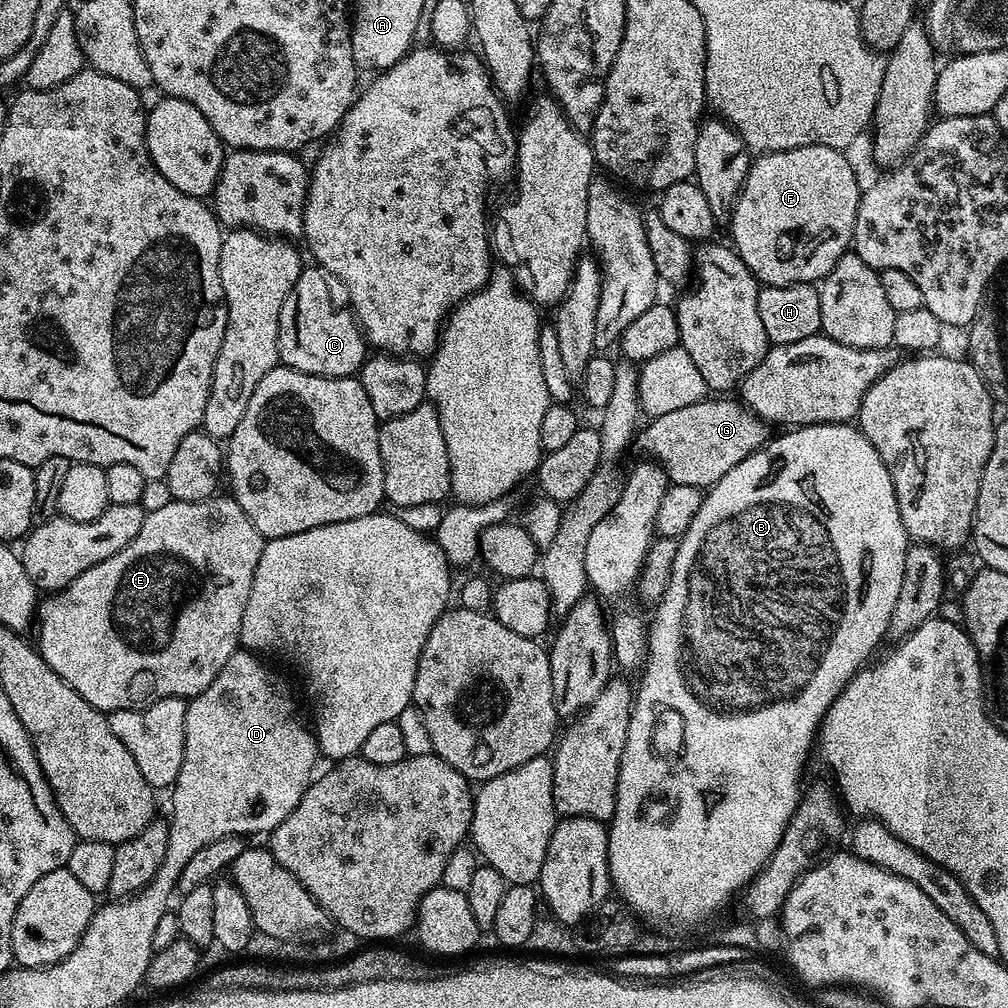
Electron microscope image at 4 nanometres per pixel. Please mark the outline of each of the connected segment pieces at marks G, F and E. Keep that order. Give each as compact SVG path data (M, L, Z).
M705 398L682 410L653 416L643 425L642 440L651 459L663 468L672 484L707 490L717 484L738 462L763 448L770 439L769 425L755 416L739 399Z
M811 144L781 152L765 152L751 161L744 189L732 212L730 231L736 253L761 285L819 282L849 251L862 184L856 181L856 172L844 156L847 155L841 149Z
M217 494L211 496L209 500L198 502L169 499L167 503L145 515L142 530L138 530L134 539L126 546L122 546L118 554L110 554L110 558L98 562L98 566L90 566L90 570L78 574L74 582L67 584L55 595L45 595L38 604L38 623L35 625L34 633L36 632L35 643L42 658L48 663L50 670L58 674L58 678L74 686L74 690L78 690L78 694L82 694L82 698L86 698L90 706L105 714L127 708L142 708L146 704L154 703L155 700L171 696L191 698L202 694L208 689L210 682L218 678L218 670L222 670L222 666L226 666L228 659L241 647L242 610L246 610L252 593L254 570L258 570L258 558L262 558L262 550L266 543L264 537L258 534L258 530L254 530L254 522L246 518L246 510L242 510L242 506L238 506L238 502L233 500L231 495Z

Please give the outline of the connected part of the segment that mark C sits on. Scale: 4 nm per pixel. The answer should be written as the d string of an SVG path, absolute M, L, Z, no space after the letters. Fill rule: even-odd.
M311 267L300 271L294 290L290 290L290 294L286 294L286 302L282 302L278 322L280 364L315 376L355 377L370 352L364 330L347 307L339 308L332 301L329 277L319 267Z

